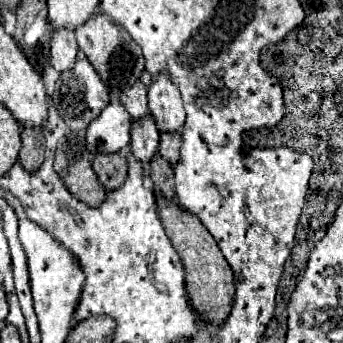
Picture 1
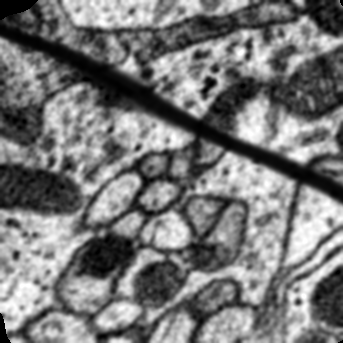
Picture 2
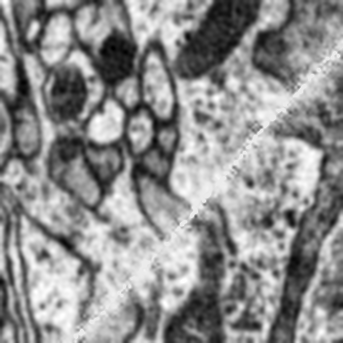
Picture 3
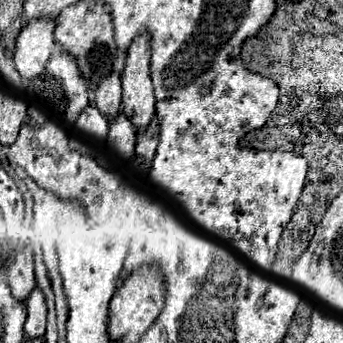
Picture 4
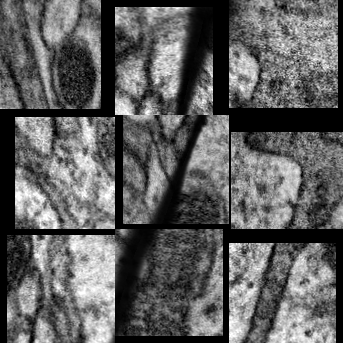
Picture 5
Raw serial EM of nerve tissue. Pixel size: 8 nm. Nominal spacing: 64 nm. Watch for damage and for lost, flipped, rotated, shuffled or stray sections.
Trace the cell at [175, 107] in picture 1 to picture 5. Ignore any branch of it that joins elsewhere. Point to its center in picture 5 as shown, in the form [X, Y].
[178, 39]

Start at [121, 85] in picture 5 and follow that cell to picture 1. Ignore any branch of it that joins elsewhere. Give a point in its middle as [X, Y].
[135, 101]

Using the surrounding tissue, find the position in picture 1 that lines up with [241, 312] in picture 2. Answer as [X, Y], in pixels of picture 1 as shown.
[8, 154]

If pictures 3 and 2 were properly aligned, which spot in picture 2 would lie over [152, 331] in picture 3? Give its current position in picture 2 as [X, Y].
[319, 135]

